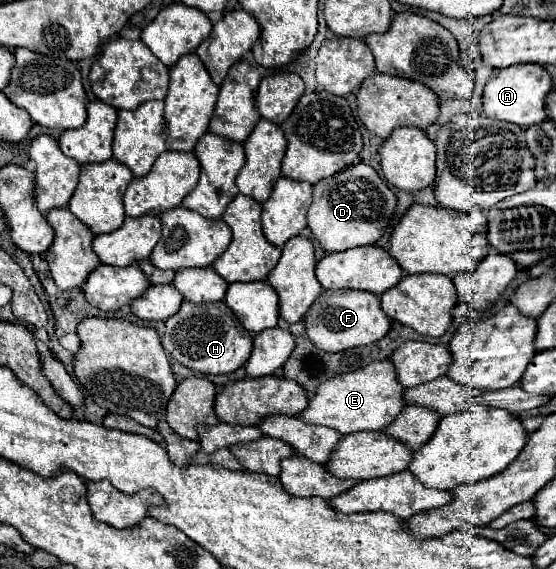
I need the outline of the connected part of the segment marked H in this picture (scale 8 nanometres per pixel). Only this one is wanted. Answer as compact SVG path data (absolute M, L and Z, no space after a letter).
M182 301L178 313L166 319L166 333L162 347L182 365L200 371L204 375L232 373L242 367L252 353L252 335L242 323L230 315L224 315L216 303L190 303Z

